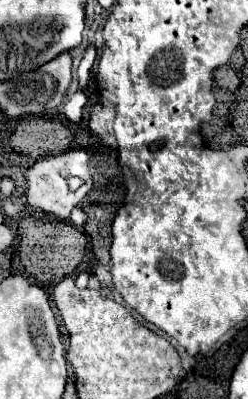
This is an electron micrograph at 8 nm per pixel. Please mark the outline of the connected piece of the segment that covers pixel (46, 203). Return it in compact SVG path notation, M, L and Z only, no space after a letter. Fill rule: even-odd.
M73 150L73 152L63 152L57 156L47 156L35 162L27 170L27 202L31 206L37 206L45 212L55 214L61 220L67 220L71 216L71 210L85 198L85 194L91 190L91 174L87 168L87 154L85 150ZM75 152L75 154L73 154ZM67 176L79 176L83 180L83 186L79 190L69 190L67 186Z

